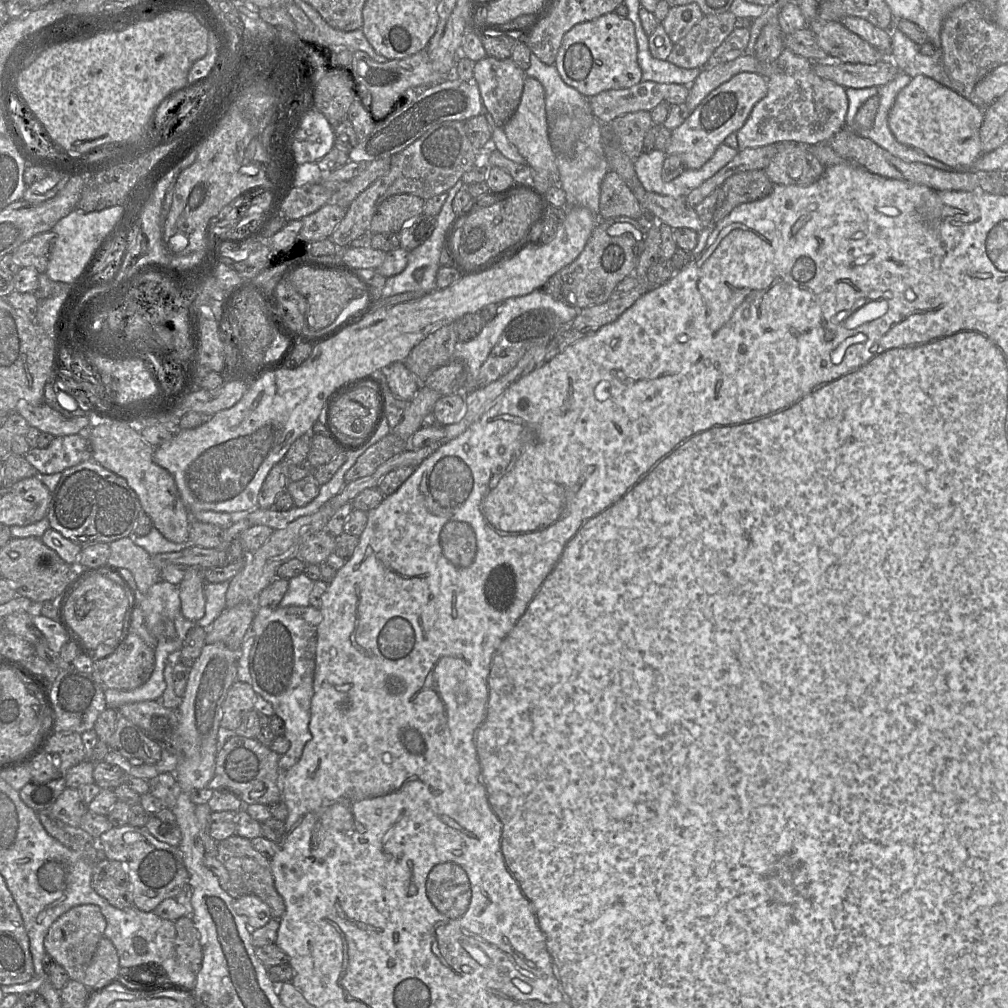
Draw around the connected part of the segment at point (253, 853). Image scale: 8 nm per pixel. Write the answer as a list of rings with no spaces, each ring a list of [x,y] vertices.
[[[235,834],[219,841],[217,858],[228,870],[230,880],[227,893],[232,898],[255,895],[270,907],[272,918],[281,919],[286,906],[282,896],[275,888],[270,860],[257,851],[249,839]]]

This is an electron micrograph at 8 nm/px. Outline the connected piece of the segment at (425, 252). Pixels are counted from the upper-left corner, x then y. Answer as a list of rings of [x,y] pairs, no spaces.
[[[461,179],[447,191],[447,198],[436,217],[436,225],[432,234],[426,239],[420,246],[416,247],[408,254],[408,262],[405,269],[397,275],[387,278],[385,286],[382,290],[383,297],[390,297],[404,292],[411,291],[424,291],[430,293],[435,291],[437,288],[436,274],[440,268],[440,255],[442,251],[442,240],[444,231],[448,224],[454,217],[455,211],[452,208],[452,202],[457,192],[466,188],[467,185],[461,181]]]

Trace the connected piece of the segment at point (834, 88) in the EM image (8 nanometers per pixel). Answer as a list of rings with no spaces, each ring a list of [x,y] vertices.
[[[784,48],[781,55],[777,60],[778,69],[767,79],[768,91],[764,98],[755,104],[749,117],[744,125],[737,131],[738,150],[744,150],[747,148],[757,148],[770,144],[775,144],[784,141],[795,141],[811,145],[827,143],[836,133],[838,133],[843,127],[845,127],[846,114],[848,110],[848,98],[846,94],[846,88],[827,79],[819,77],[814,72],[814,63],[809,59],[799,56],[792,52],[788,48]]]

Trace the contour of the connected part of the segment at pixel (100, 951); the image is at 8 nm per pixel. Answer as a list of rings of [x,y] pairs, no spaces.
[[[105,936],[98,943],[95,954],[88,966],[83,984],[86,990],[111,982],[119,974],[120,964],[117,950]]]

